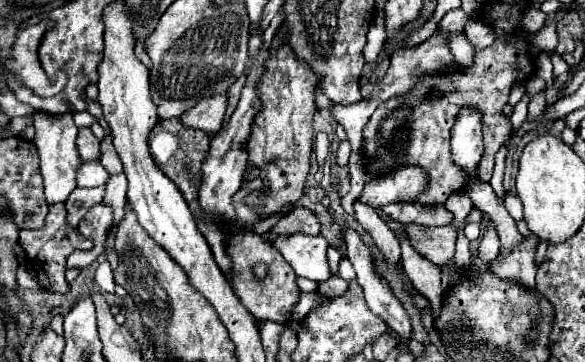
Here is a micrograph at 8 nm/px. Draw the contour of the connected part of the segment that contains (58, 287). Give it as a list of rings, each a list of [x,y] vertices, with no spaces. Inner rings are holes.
[[[54,204],[50,208],[50,214],[46,216],[46,222],[42,228],[38,230],[28,230],[28,232],[20,232],[20,246],[24,248],[30,264],[34,264],[32,268],[36,270],[38,276],[38,284],[42,290],[46,292],[58,292],[58,294],[68,294],[70,286],[64,278],[64,270],[66,270],[66,258],[74,252],[74,250],[92,250],[94,242],[84,238],[78,228],[72,228],[66,222],[66,208],[64,204]]]

